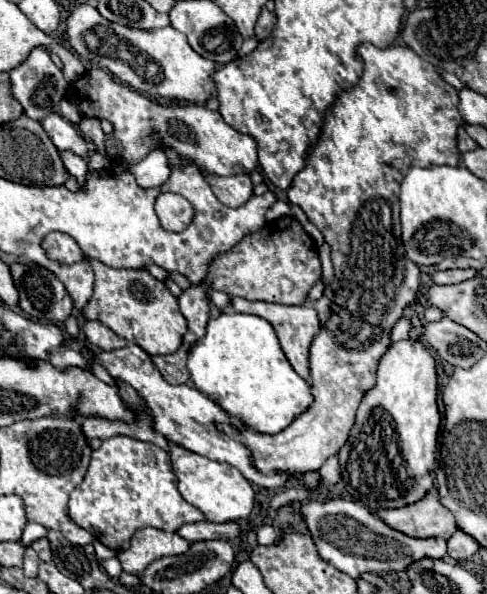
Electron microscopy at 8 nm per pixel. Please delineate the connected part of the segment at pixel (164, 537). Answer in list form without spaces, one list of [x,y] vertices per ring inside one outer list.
[[[144,527],[134,533],[126,551],[118,553],[122,569],[132,575],[140,575],[152,561],[166,555],[182,555],[190,549],[190,543],[176,531],[162,531],[156,527]]]

